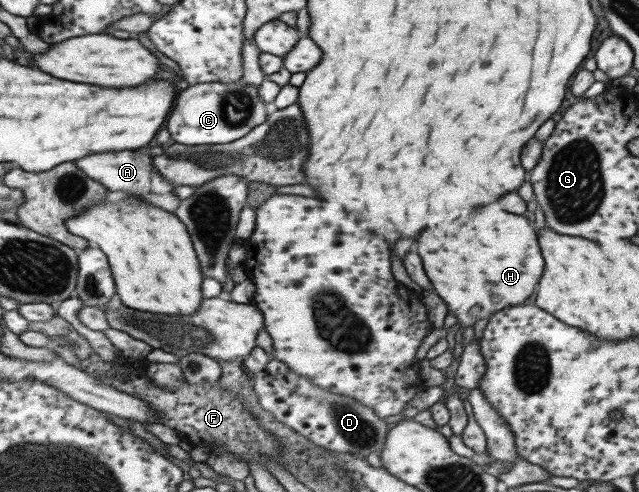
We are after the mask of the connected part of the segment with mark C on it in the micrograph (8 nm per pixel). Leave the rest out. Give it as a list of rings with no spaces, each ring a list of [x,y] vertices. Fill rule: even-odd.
[[[241,79],[229,83],[213,81],[189,85],[173,97],[173,107],[167,115],[165,129],[170,133],[170,140],[181,145],[221,145],[231,143],[247,135],[257,125],[261,125],[271,109],[271,106],[265,105],[261,96],[257,94],[257,86],[241,82]]]

